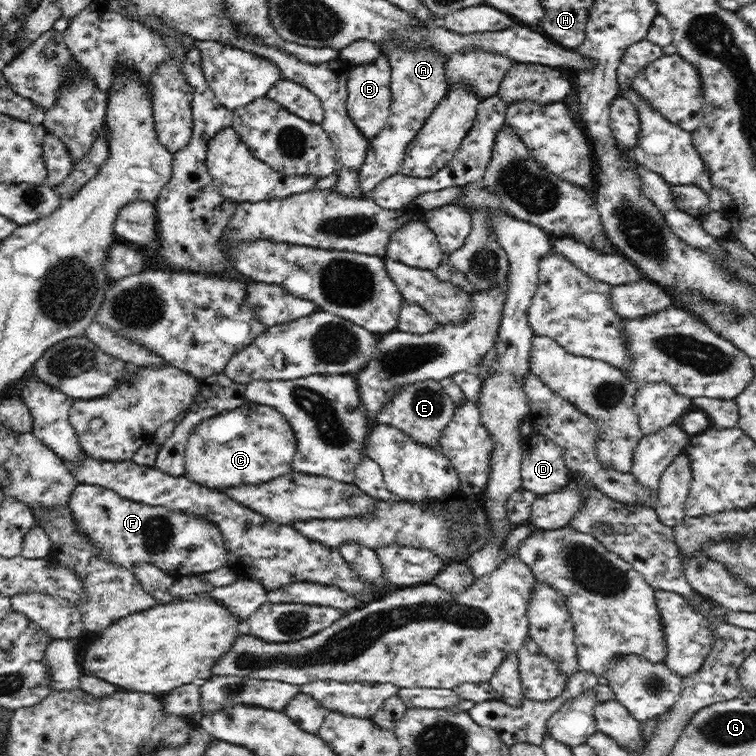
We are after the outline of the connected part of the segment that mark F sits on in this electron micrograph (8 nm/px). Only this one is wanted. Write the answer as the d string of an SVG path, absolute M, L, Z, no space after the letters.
M77 483L72 489L67 503L74 513L74 518L78 519L80 527L84 527L88 531L88 535L99 542L99 546L103 548L105 553L105 558L109 558L121 566L131 568L140 562L150 562L163 568L176 580L184 576L197 577L198 574L217 571L231 564L230 552L222 529L216 522L206 519L198 513L187 513L164 505L144 504L120 496L117 492L107 488L82 483Z

